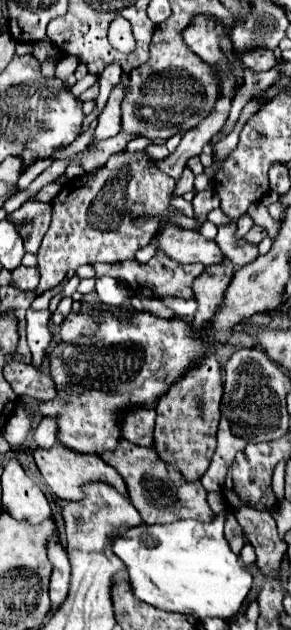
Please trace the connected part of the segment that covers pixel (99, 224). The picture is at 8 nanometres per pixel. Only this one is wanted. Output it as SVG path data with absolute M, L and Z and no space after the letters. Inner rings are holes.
M142 150L116 152L96 172L66 182L60 194L52 200L52 224L38 250L40 286L36 296L54 290L70 270L76 270L82 264L112 264L134 258L136 250L144 248L160 228L160 218L170 204L170 194L176 182L161 172ZM136 202L144 206L142 216L148 218L148 222L138 226L138 218L132 216L132 206Z

